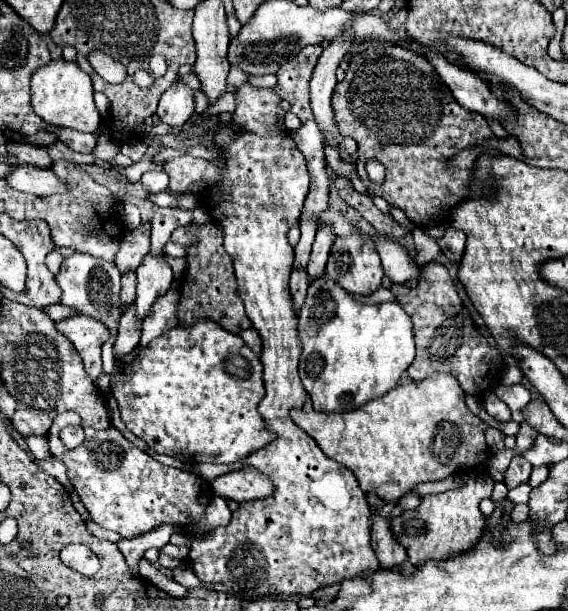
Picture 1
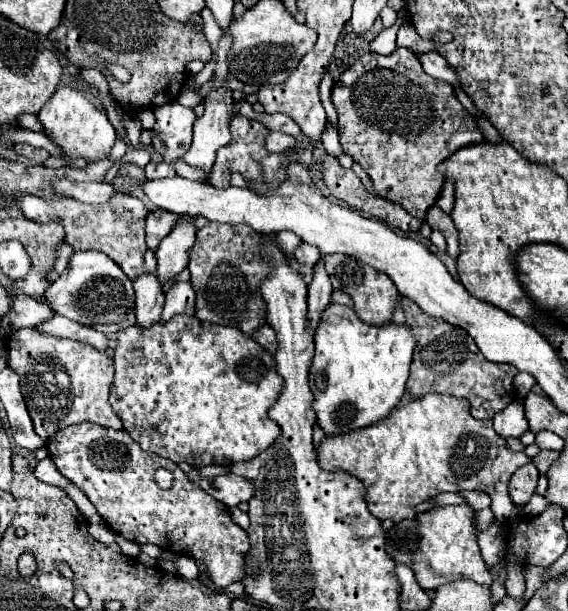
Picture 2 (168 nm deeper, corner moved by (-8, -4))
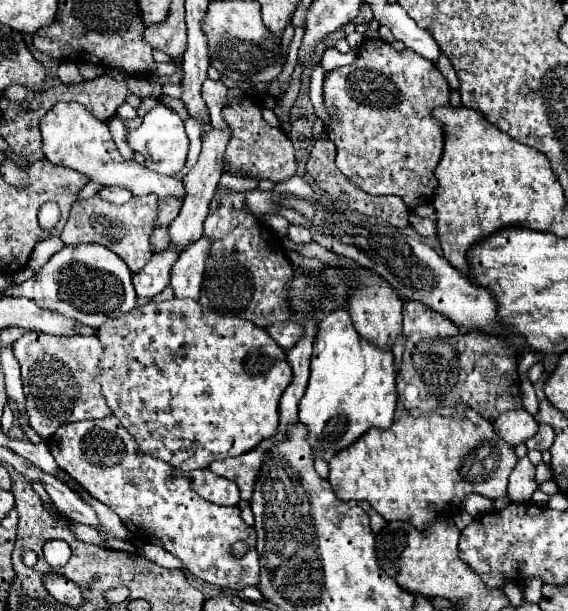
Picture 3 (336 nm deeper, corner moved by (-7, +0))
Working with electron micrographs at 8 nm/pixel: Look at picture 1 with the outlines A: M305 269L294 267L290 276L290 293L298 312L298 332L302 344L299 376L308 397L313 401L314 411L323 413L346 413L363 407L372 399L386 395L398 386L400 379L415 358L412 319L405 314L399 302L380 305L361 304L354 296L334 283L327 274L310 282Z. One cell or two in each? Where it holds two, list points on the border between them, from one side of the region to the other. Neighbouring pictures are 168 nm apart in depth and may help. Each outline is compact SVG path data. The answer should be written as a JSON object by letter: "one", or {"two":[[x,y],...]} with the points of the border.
{"A":{"two":[[310,282],[305,297],[299,311]]}}

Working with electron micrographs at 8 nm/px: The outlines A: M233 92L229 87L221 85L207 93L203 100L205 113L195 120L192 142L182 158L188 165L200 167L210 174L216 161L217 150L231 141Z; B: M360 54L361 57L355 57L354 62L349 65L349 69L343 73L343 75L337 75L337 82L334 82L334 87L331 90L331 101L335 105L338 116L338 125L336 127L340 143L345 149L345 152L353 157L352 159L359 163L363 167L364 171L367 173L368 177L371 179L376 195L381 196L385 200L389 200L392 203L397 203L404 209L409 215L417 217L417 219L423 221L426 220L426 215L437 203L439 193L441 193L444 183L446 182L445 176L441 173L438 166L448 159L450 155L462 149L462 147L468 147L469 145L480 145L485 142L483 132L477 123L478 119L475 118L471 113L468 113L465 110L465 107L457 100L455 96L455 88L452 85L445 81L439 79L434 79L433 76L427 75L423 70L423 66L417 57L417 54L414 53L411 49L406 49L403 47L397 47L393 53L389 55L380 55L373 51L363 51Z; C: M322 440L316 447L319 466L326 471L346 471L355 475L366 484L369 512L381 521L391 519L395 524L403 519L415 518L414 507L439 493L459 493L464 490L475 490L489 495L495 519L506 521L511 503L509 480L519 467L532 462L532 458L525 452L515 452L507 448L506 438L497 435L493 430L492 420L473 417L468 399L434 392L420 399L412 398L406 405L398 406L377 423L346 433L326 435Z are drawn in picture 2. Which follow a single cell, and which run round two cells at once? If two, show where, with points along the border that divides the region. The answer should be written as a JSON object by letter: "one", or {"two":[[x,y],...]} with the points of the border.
{"A":"one","B":"one","C":"one"}

